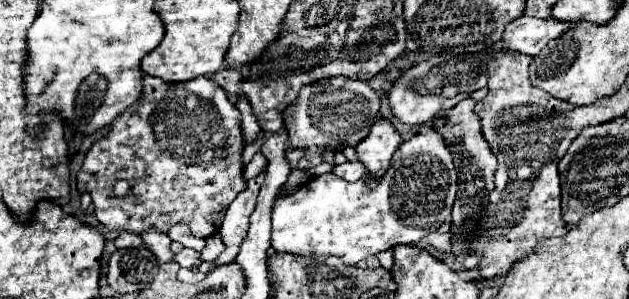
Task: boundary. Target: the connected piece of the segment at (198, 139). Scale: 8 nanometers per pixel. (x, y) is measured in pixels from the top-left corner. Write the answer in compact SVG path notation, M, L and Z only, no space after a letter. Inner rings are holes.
M144 76L144 92L132 108L128 108L108 134L92 146L86 154L82 170L78 174L78 190L88 192L94 202L94 214L108 230L142 234L146 228L168 232L174 224L186 224L198 238L208 238L218 232L232 200L246 188L244 172L244 134L242 134L240 110L228 100L226 92L208 76L198 76L182 84L170 84L160 78ZM170 154L224 154L208 162L190 164L184 156ZM126 180L130 192L124 198L114 196L114 184Z

